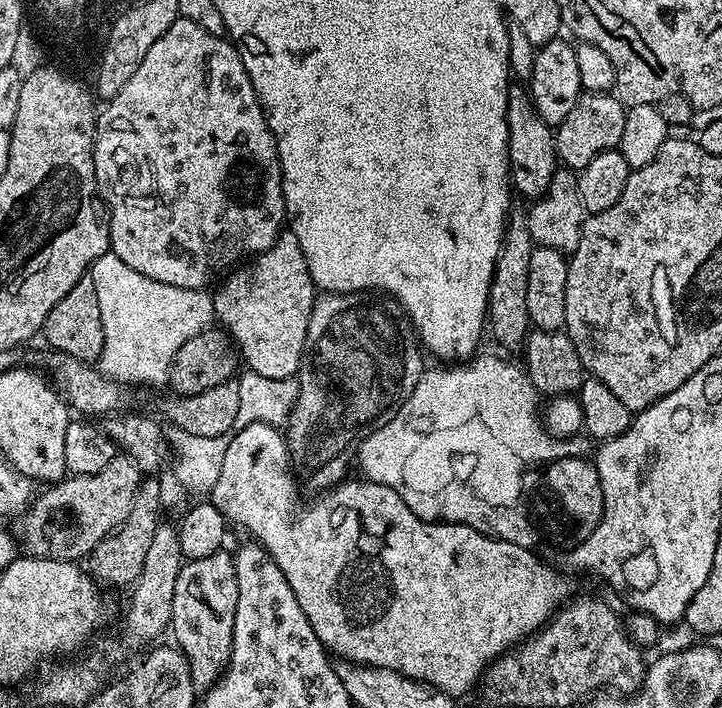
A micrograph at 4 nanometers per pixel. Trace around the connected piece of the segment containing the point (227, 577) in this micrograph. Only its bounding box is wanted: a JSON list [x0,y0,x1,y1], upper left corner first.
[170,550,238,690]

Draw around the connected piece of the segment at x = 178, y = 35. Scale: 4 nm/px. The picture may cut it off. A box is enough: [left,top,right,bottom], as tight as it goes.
[92,18,286,289]

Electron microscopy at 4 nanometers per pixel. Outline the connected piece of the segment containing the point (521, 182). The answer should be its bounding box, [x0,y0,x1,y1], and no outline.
[506,87,558,198]

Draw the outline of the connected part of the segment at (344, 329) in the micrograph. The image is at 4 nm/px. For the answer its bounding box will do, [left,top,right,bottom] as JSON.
[286,291,426,490]

